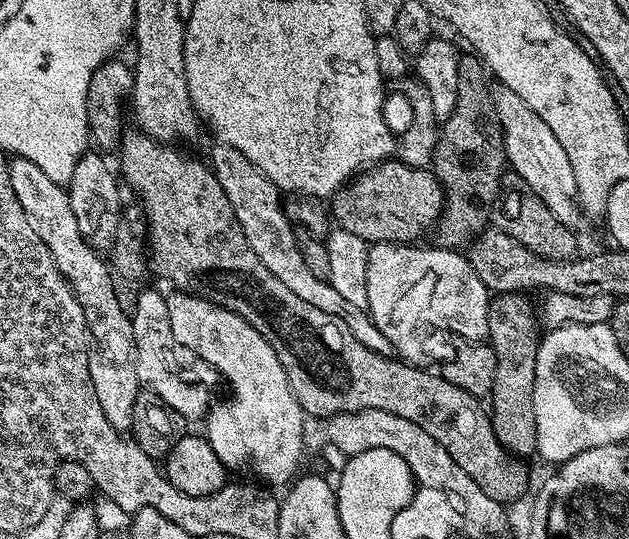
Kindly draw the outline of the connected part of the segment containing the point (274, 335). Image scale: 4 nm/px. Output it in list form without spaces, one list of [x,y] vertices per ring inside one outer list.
[[[137,130],[127,131],[122,137],[122,172],[123,181],[130,183],[130,188],[138,192],[142,199],[142,208],[146,211],[144,223],[148,229],[148,252],[158,263],[158,272],[166,280],[171,280],[175,289],[187,294],[201,296],[203,300],[211,300],[213,304],[235,312],[244,322],[251,324],[253,328],[266,339],[268,346],[276,350],[276,358],[280,358],[280,366],[284,366],[284,374],[288,374],[288,382],[292,386],[292,394],[300,402],[303,413],[307,417],[322,416],[329,418],[334,416],[334,408],[338,408],[338,372],[346,372],[346,382],[342,392],[350,396],[350,406],[342,406],[345,412],[359,412],[365,408],[372,410],[388,410],[392,414],[400,414],[400,418],[408,418],[408,422],[416,422],[452,458],[456,458],[456,466],[488,494],[498,504],[510,506],[513,500],[518,500],[526,492],[526,483],[530,476],[521,459],[510,455],[494,437],[494,421],[484,409],[478,405],[474,396],[489,397],[494,390],[496,378],[496,354],[486,342],[466,342],[462,349],[446,364],[446,380],[437,376],[434,372],[425,372],[425,367],[406,363],[401,358],[384,354],[362,354],[360,342],[352,340],[352,330],[340,322],[332,314],[324,314],[324,310],[316,310],[304,298],[296,298],[260,258],[248,246],[248,238],[240,230],[236,222],[236,214],[232,210],[232,202],[228,202],[228,194],[224,194],[224,186],[214,177],[214,169],[209,163],[197,160],[186,152],[181,152],[181,147],[174,144],[163,144],[160,140],[153,140]]]

